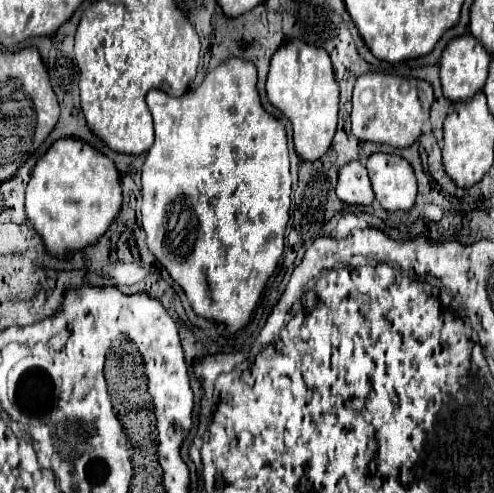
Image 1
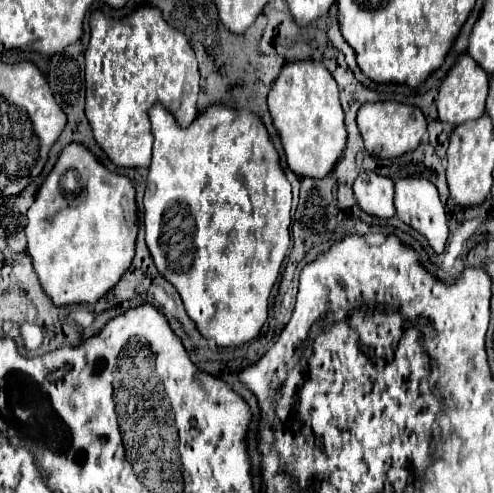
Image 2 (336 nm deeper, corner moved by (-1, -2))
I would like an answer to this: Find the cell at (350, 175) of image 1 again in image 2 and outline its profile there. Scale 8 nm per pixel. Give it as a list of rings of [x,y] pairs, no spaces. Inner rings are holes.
[[[362,173],[354,181],[354,197],[358,207],[376,217],[392,217],[394,207],[394,183],[378,173]]]

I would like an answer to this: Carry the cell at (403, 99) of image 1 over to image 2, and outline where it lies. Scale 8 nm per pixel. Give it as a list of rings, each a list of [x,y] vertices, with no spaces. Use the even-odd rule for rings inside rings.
[[[378,101],[366,103],[358,111],[358,129],[364,137],[366,151],[380,159],[396,159],[420,145],[426,133],[426,117],[418,107],[410,107],[398,101]]]

